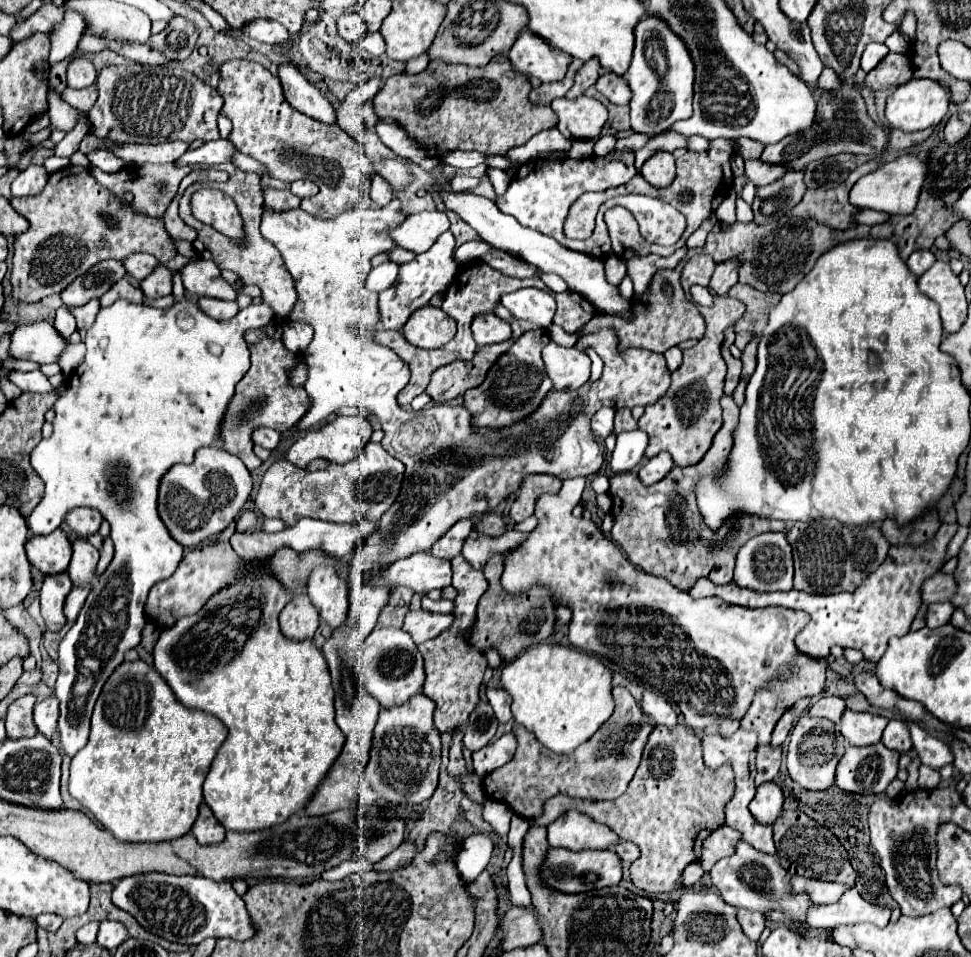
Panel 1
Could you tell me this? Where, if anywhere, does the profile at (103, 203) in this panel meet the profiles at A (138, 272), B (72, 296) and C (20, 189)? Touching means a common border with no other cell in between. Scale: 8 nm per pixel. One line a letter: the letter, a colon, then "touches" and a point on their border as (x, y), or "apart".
A: touches (143, 252)
B: touches (89, 269)
C: touches (34, 194)

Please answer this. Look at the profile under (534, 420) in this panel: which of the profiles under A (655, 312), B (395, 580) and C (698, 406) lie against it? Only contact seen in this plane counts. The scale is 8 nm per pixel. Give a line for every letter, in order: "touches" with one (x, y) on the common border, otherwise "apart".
A: touches (617, 341)
B: touches (392, 564)
C: touches (663, 393)

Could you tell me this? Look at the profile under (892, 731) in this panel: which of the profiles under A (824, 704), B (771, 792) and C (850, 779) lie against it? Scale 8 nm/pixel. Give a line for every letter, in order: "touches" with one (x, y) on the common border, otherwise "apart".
A: apart
B: apart
C: touches (890, 748)

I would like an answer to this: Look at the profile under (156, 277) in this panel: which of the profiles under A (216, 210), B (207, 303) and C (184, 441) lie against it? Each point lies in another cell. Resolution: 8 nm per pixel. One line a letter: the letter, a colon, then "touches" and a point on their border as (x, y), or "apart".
A: apart
B: apart
C: touches (172, 282)

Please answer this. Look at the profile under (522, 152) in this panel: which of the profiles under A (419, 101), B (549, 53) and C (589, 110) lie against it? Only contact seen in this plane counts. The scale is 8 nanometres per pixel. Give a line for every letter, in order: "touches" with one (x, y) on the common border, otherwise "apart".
A: touches (529, 139)
B: apart
C: touches (563, 134)

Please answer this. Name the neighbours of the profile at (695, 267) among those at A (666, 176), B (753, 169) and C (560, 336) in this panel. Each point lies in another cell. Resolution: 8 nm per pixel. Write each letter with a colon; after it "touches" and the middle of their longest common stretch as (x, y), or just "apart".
A: apart
B: apart
C: apart

